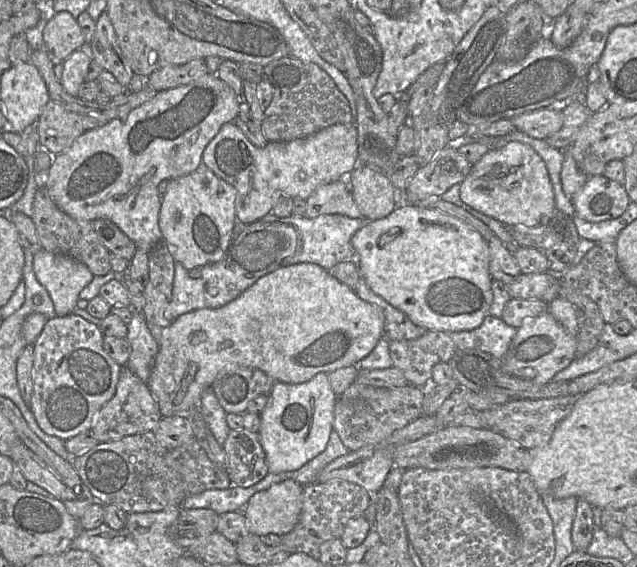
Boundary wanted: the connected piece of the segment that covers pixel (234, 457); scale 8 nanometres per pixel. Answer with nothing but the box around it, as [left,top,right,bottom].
[222,428,268,487]

